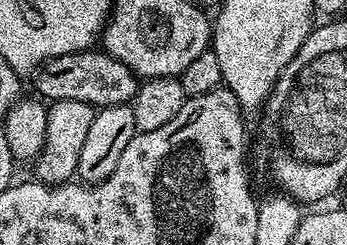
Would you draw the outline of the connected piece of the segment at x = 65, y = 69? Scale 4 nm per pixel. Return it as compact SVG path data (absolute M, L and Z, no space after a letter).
M86 50L47 58L33 69L31 79L33 79L34 90L38 92L34 93L46 101L87 102L94 110L129 104L137 92L139 83L139 78L134 72L127 66L123 66L119 58L104 50Z

